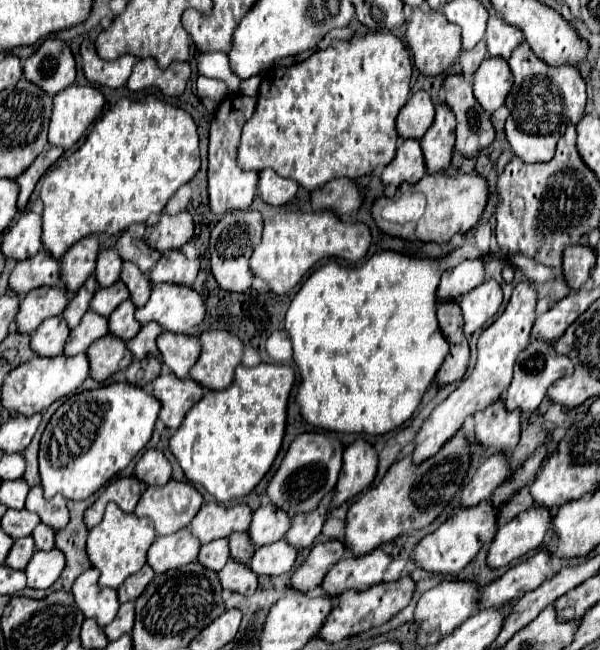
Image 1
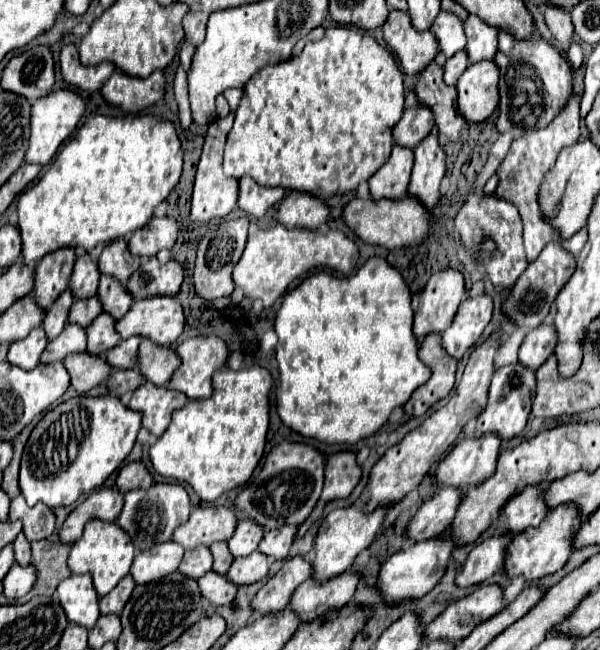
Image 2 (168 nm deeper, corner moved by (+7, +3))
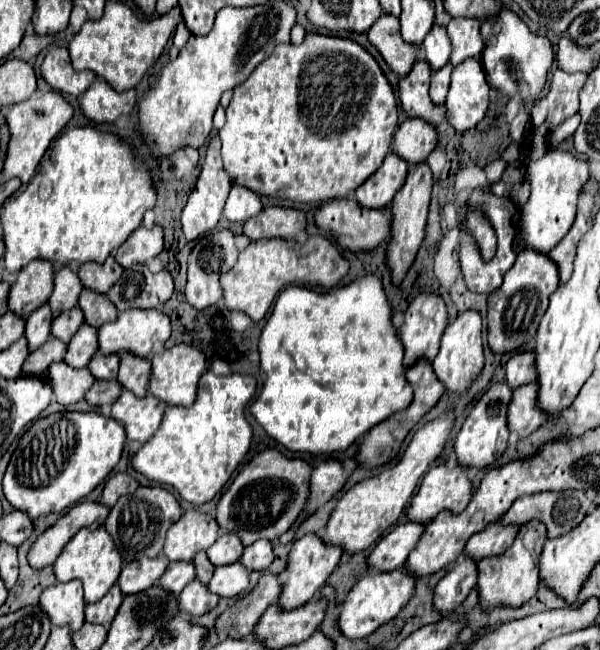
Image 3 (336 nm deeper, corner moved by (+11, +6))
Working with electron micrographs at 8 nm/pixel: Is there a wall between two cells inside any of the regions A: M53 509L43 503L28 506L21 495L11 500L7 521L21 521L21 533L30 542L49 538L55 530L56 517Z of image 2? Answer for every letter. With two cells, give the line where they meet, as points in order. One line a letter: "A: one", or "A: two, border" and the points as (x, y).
A: one

